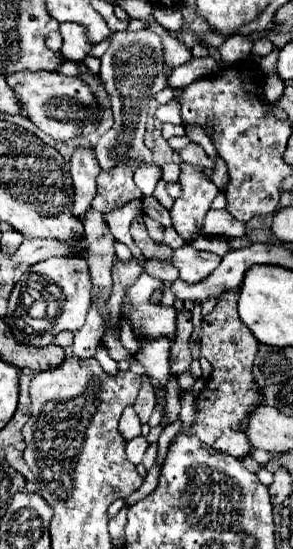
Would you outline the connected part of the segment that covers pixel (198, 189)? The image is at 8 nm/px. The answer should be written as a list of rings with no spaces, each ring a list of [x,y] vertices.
[[[181,163],[181,197],[175,199],[175,205],[171,207],[173,227],[177,233],[189,241],[199,235],[199,229],[203,225],[203,217],[211,207],[211,201],[219,193],[219,189],[213,185],[213,181],[205,175],[205,167]]]

